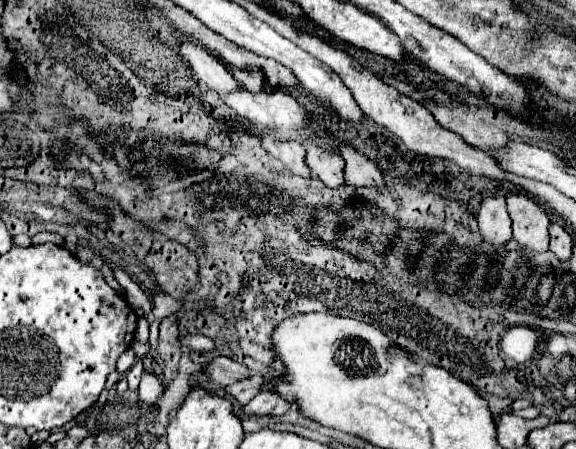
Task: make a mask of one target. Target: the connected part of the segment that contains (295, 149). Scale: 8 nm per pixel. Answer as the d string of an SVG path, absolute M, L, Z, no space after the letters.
M262 138L262 146L268 154L282 160L282 164L302 178L312 178L310 166L306 164L306 150L298 142L282 142L278 138Z

